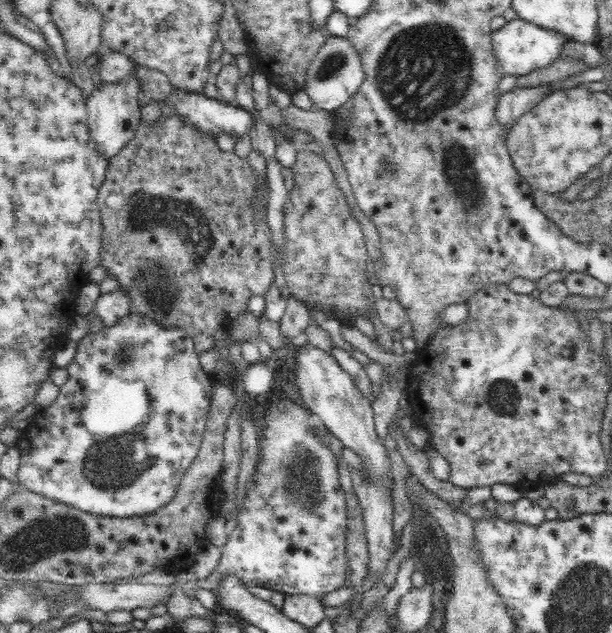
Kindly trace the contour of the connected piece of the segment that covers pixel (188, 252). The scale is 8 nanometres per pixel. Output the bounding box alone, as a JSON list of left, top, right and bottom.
[97,113,283,352]

